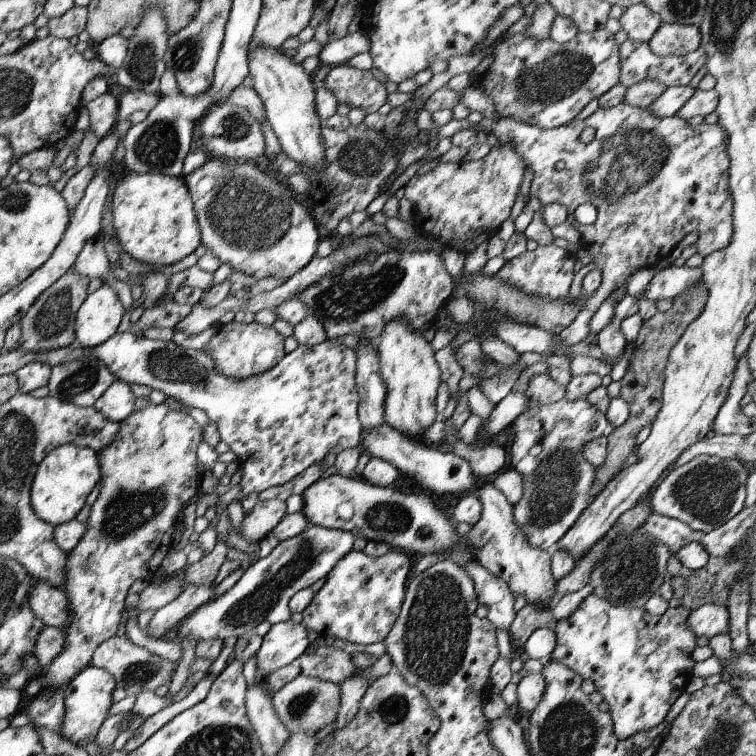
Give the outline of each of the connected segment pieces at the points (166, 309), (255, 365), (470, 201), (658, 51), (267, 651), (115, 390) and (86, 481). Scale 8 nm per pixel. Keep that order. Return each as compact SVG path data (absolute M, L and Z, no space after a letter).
M197 266L185 270L185 272L177 272L173 276L169 276L167 282L167 294L151 308L143 310L143 314L137 318L137 322L133 324L133 330L137 336L141 336L147 328L171 328L175 330L175 324L181 322L193 306L177 306L173 302L173 292L181 286L187 288L211 288L213 286L213 272L203 272Z
M231 322L225 326L215 326L215 334L209 338L209 342L203 348L203 354L213 360L213 366L219 374L229 378L247 378L255 374L263 374L271 370L283 356L283 336L279 336L271 326L261 326L257 322L241 324Z
M495 142L487 156L475 162L447 162L437 164L423 176L413 176L403 186L407 202L415 206L411 230L413 234L425 234L441 246L471 254L483 242L489 242L501 224L511 216L515 198L523 182L525 164L515 154L515 146Z
M663 24L647 42L651 54L655 56L685 56L701 48L701 34L697 26L685 24Z
M287 620L271 626L255 656L257 678L265 680L275 670L295 662L309 646L311 644L307 640L307 628L303 622L295 624L293 620Z
M115 380L103 392L103 396L93 404L93 410L97 410L103 416L103 420L119 424L133 412L133 406L135 406L135 396L131 394L129 386L125 382Z
M61 444L47 452L47 456L39 462L33 482L31 482L31 510L33 514L53 528L59 524L67 524L75 520L79 510L85 506L87 496L93 492L95 484L99 482L99 462L91 448L87 446L75 446L75 444Z

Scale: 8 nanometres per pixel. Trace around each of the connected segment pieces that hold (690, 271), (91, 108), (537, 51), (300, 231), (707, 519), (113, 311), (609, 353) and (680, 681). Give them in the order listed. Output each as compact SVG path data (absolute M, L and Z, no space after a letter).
M665 266L659 270L647 284L643 298L657 302L657 300L673 300L677 294L685 292L687 288L703 282L701 268L687 268L687 266Z
M105 92L105 94L97 96L85 108L89 112L89 126L91 126L93 136L97 136L101 140L107 136L109 130L115 130L119 104L115 102L115 98L111 94Z
M607 30L597 32L577 32L567 44L557 44L549 38L533 40L527 34L515 34L505 38L493 50L493 62L481 76L479 90L491 96L495 112L501 118L515 116L517 122L529 126L541 126L543 130L559 128L569 124L591 100L599 100L609 88L619 84L619 46L615 44L615 36Z
M209 158L203 166L195 168L183 176L185 188L193 202L193 212L197 218L201 244L209 250L219 264L229 264L231 270L251 276L255 280L263 278L291 278L315 256L319 246L319 230L311 220L307 208L293 196L289 188L257 170L255 162L229 162L219 158Z
M695 456L687 464L667 472L653 492L649 494L649 504L653 514L673 518L687 524L693 532L709 534L711 530L723 526L731 520L745 502L745 480L747 470L739 460L721 460L715 456Z
M103 282L93 294L87 294L75 318L75 344L93 350L105 344L125 314L117 294Z
M625 294L623 300L619 300L613 308L613 318L611 322L597 332L597 338L595 338L595 346L599 348L599 352L603 354L607 366L615 366L621 356L623 356L623 350L627 346L621 330L619 330L619 324L621 320L625 318L637 318L637 312L639 312L639 304L637 304L637 298L635 296L629 296Z
M585 596L577 610L559 622L553 622L555 632L555 650L551 652L551 660L563 664L571 672L575 672L581 680L591 680L595 692L601 694L603 702L609 706L609 716L613 724L613 734L619 740L625 740L637 732L649 730L665 720L669 706L675 698L685 692L685 686L693 678L693 650L695 634L687 626L687 610L683 606L667 608L661 616L649 616L643 608L629 606L611 606L607 600L597 596Z

